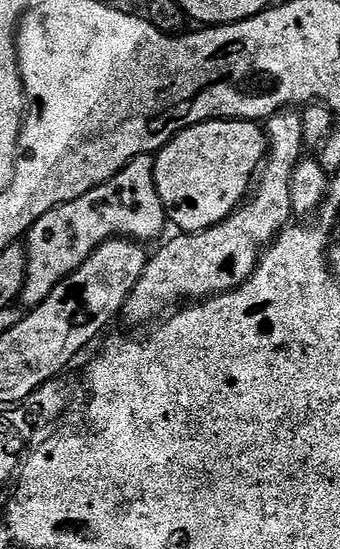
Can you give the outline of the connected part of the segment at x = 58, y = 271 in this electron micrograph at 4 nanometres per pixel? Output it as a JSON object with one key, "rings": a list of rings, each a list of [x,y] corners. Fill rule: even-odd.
{"rings":[[[139,155],[134,161],[126,164],[110,181],[90,189],[82,197],[74,201],[66,201],[66,205],[58,205],[50,209],[28,230],[26,242],[23,244],[26,261],[26,277],[24,288],[20,290],[20,299],[25,308],[37,307],[70,273],[74,273],[107,239],[135,239],[145,245],[151,239],[159,240],[164,227],[168,223],[168,215],[162,205],[162,197],[158,197],[156,184],[156,160],[152,155]]]}

